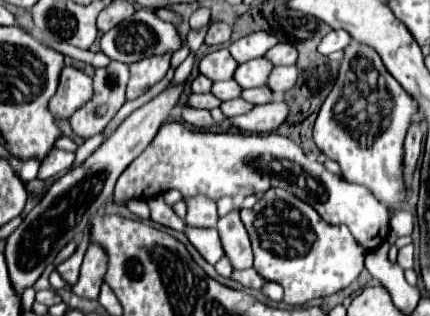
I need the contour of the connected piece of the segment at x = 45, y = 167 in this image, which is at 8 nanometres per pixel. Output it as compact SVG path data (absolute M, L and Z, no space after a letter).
M51 150L45 160L41 162L41 168L39 168L39 176L41 180L47 180L47 178L53 178L61 172L67 172L73 164L73 158L75 154L73 152L63 152L63 150Z

